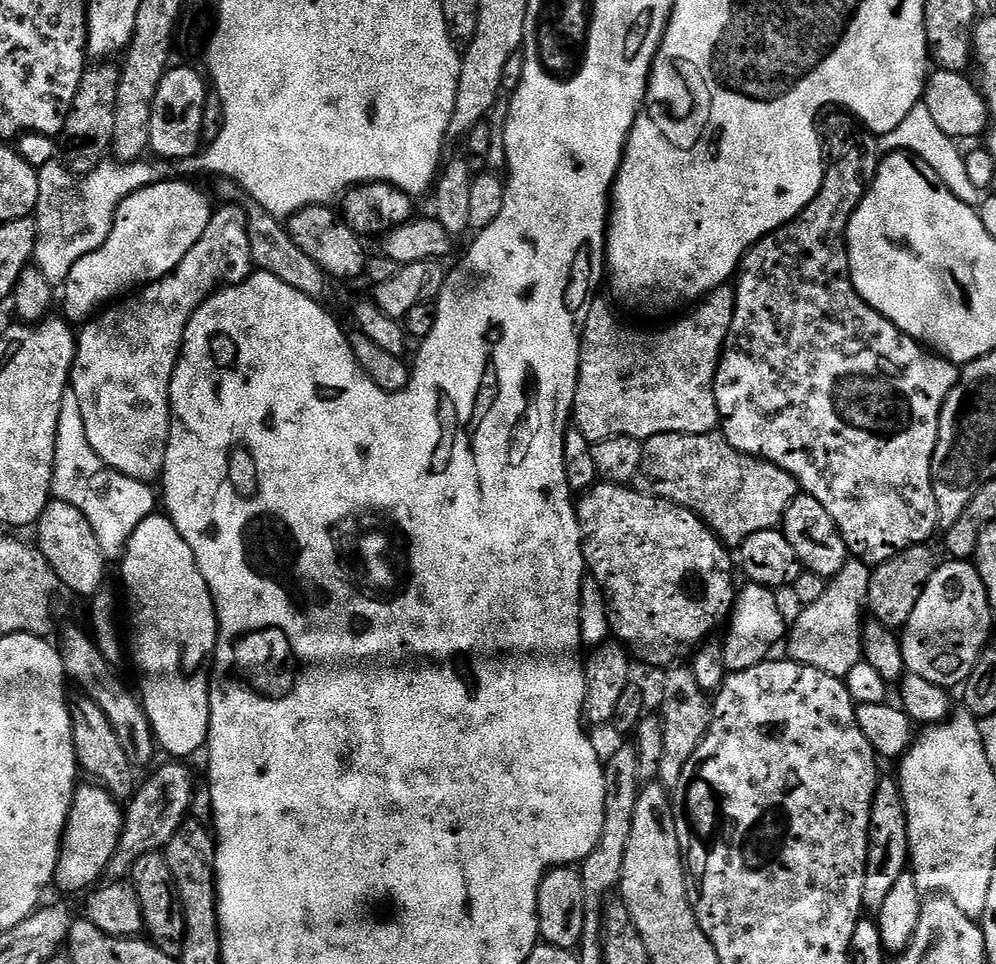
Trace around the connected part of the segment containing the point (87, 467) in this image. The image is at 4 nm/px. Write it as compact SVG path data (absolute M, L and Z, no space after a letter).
M61 422L57 426L57 448L52 465L52 492L61 505L75 508L86 520L88 527L96 524L93 535L100 532L96 540L104 550L109 550L127 535L128 529L137 520L153 515L152 496L143 479L135 476L124 476L107 468L96 457L84 441L84 431L79 423Z

